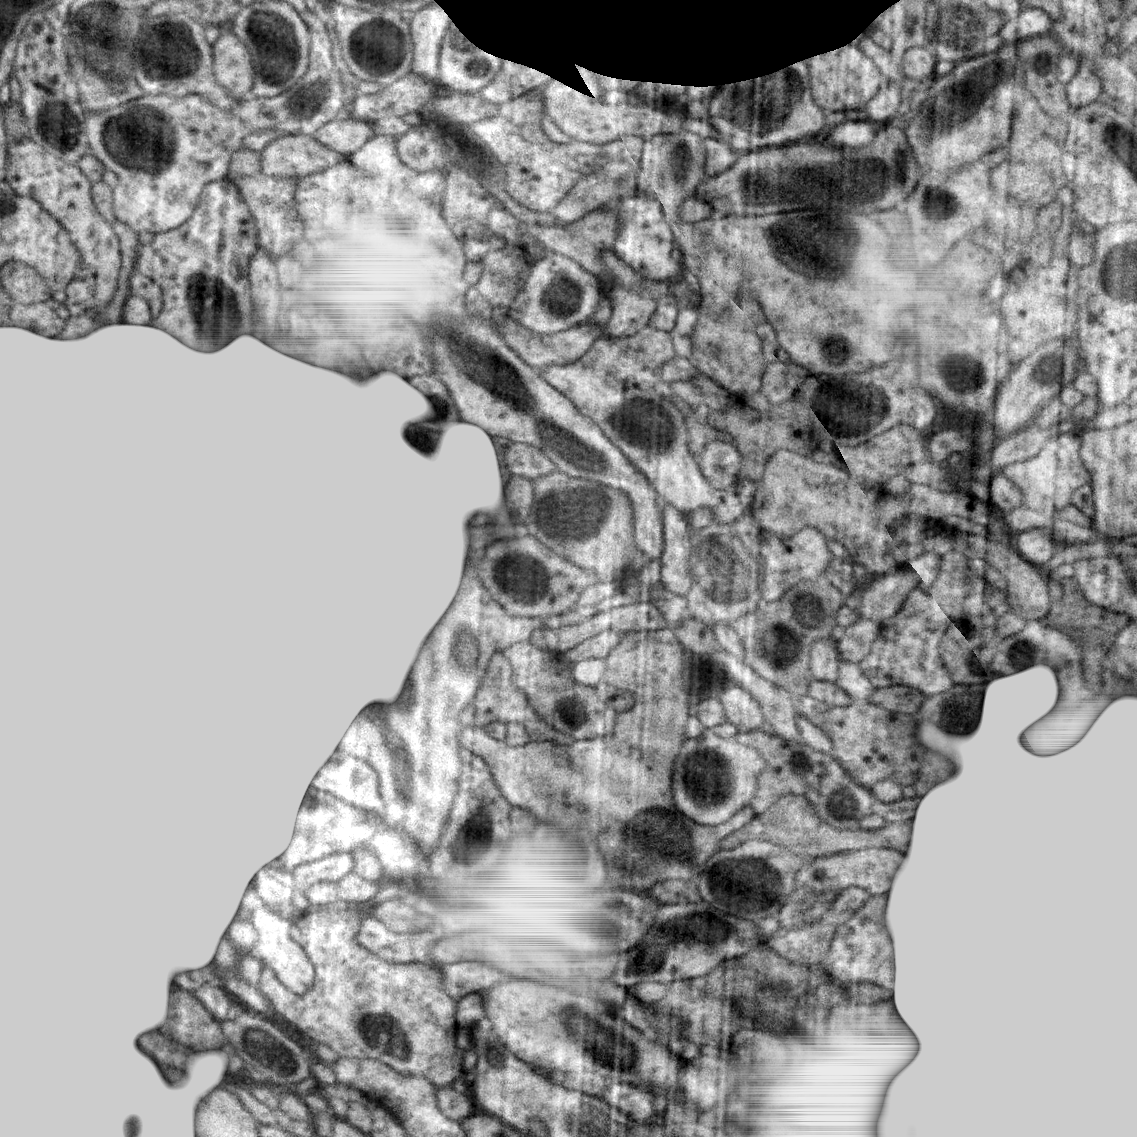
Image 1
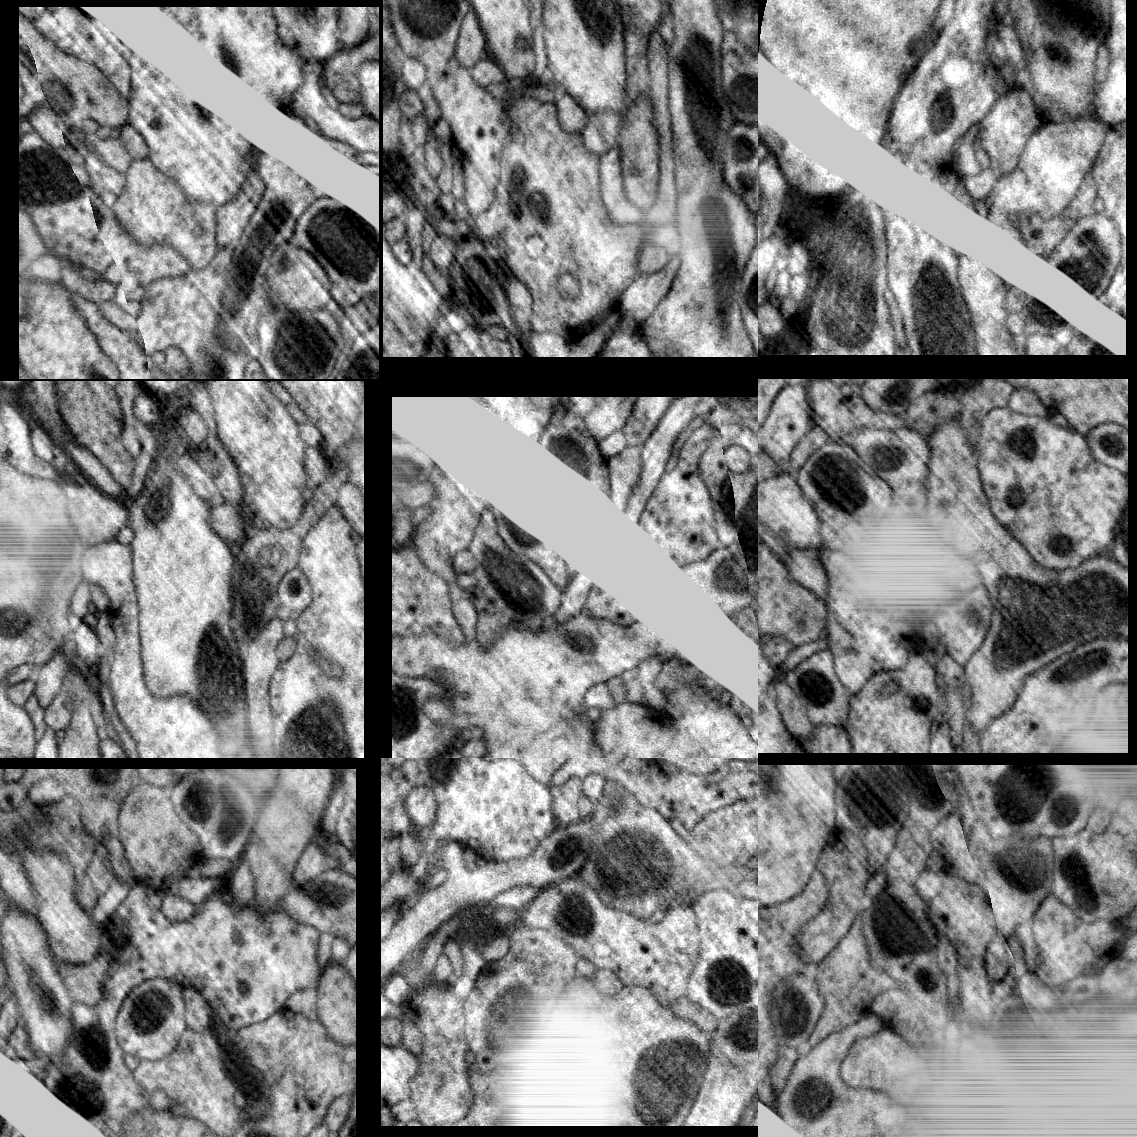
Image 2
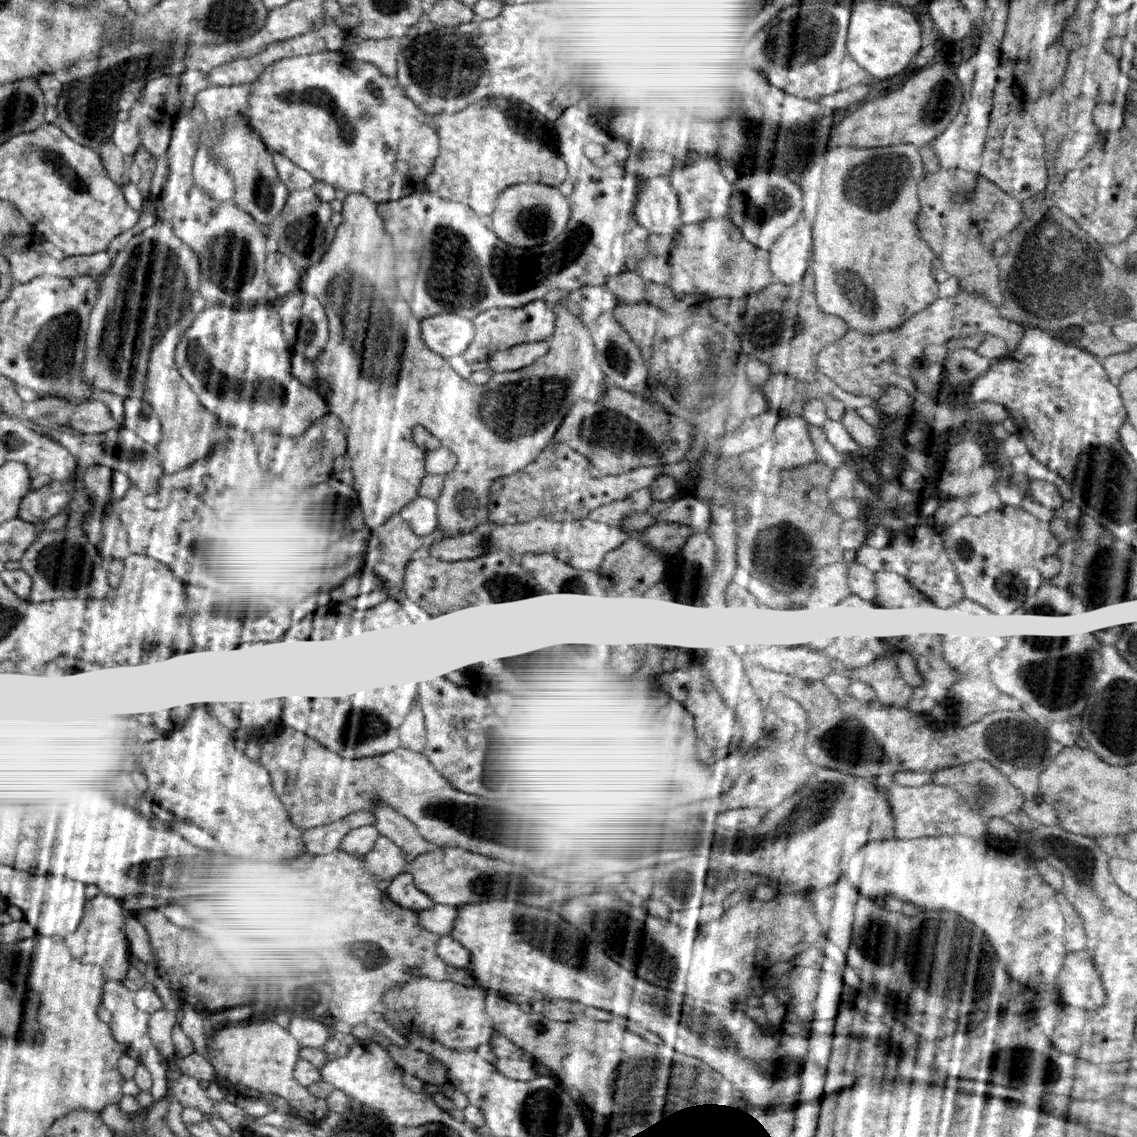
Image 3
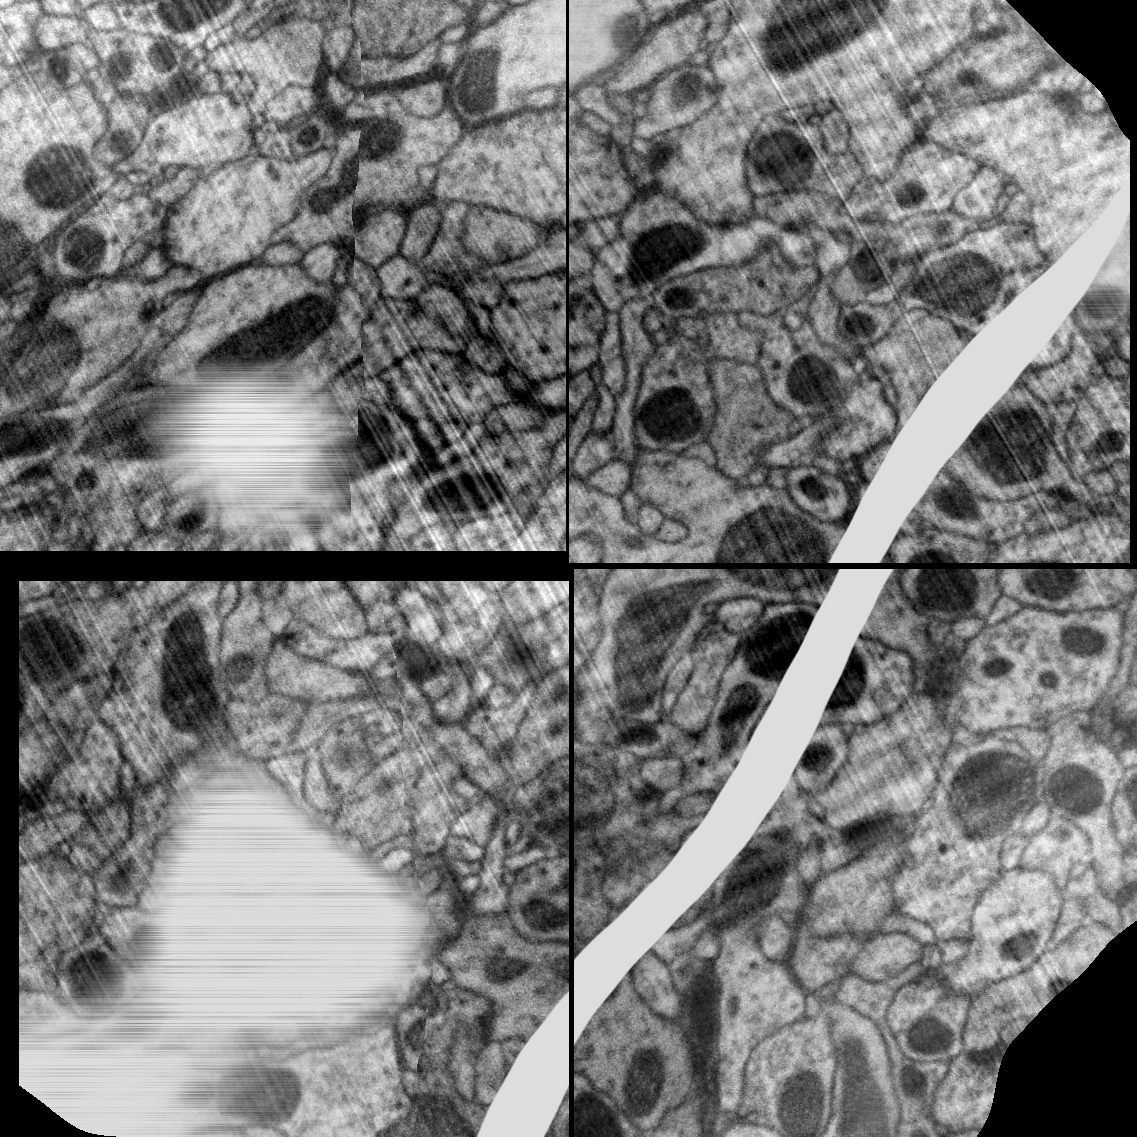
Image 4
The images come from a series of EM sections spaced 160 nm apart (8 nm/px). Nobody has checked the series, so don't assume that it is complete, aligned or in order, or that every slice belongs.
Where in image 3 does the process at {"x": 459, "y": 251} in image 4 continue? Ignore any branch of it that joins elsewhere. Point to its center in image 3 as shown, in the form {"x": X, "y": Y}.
{"x": 324, "y": 841}

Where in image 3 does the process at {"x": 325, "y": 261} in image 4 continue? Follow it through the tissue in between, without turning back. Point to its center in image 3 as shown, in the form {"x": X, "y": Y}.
{"x": 439, "y": 919}

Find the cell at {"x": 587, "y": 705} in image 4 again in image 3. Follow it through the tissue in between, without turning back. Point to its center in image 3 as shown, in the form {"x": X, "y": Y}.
{"x": 381, "y": 380}

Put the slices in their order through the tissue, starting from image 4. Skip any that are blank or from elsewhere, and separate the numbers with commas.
4, 3, 2, 1

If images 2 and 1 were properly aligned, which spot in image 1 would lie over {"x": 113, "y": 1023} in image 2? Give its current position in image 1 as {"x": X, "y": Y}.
{"x": 518, "y": 338}

